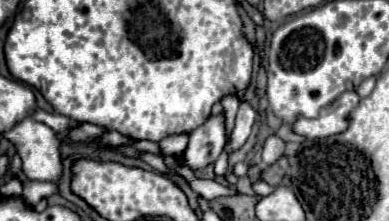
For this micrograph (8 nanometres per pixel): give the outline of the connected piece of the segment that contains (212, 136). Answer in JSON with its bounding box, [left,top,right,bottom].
[181,116,225,172]

